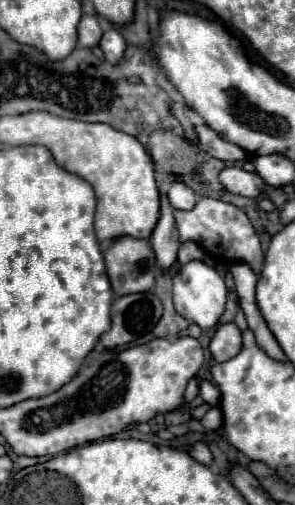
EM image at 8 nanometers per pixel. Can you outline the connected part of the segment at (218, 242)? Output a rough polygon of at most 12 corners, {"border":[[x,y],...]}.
{"border":[[237,206],[173,210],[181,242],[261,274],[261,238]]}

